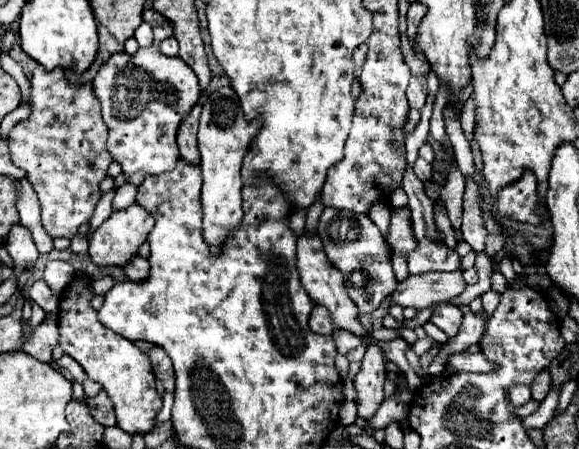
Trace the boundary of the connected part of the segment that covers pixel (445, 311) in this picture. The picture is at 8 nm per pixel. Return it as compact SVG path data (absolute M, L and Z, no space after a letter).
M438 303L432 315L432 323L440 327L450 339L458 335L462 319L464 319L464 313L458 307L452 307L448 303Z

